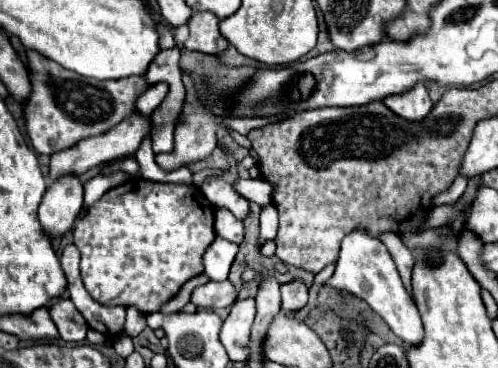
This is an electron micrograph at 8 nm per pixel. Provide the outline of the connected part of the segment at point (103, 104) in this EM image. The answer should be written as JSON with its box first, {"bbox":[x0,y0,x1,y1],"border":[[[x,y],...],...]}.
{"bbox":[25,50,147,156],"border":[[[27,50],[27,60],[33,92],[25,108],[25,122],[31,146],[39,154],[51,156],[55,152],[75,146],[81,138],[97,136],[111,130],[123,118],[135,112],[135,100],[147,90],[145,76],[87,82],[87,78],[61,68],[59,64],[47,60],[37,52]]]}

